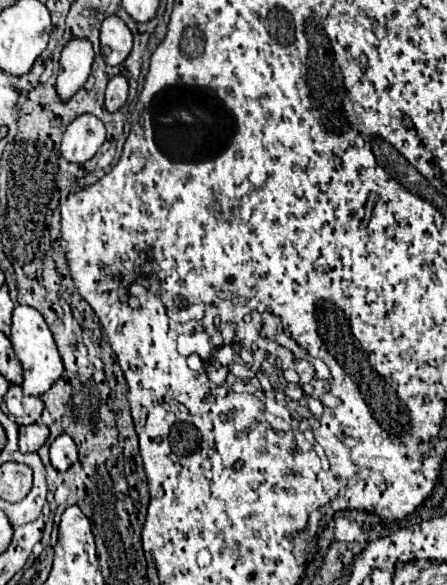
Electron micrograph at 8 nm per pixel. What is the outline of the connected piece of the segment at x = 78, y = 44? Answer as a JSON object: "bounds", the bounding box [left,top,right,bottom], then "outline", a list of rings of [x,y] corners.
{"bounds":[57,38,93,100],"outline":[[[71,38],[61,52],[61,70],[57,76],[57,92],[61,100],[69,100],[85,82],[93,64],[93,46],[87,38]]]}

